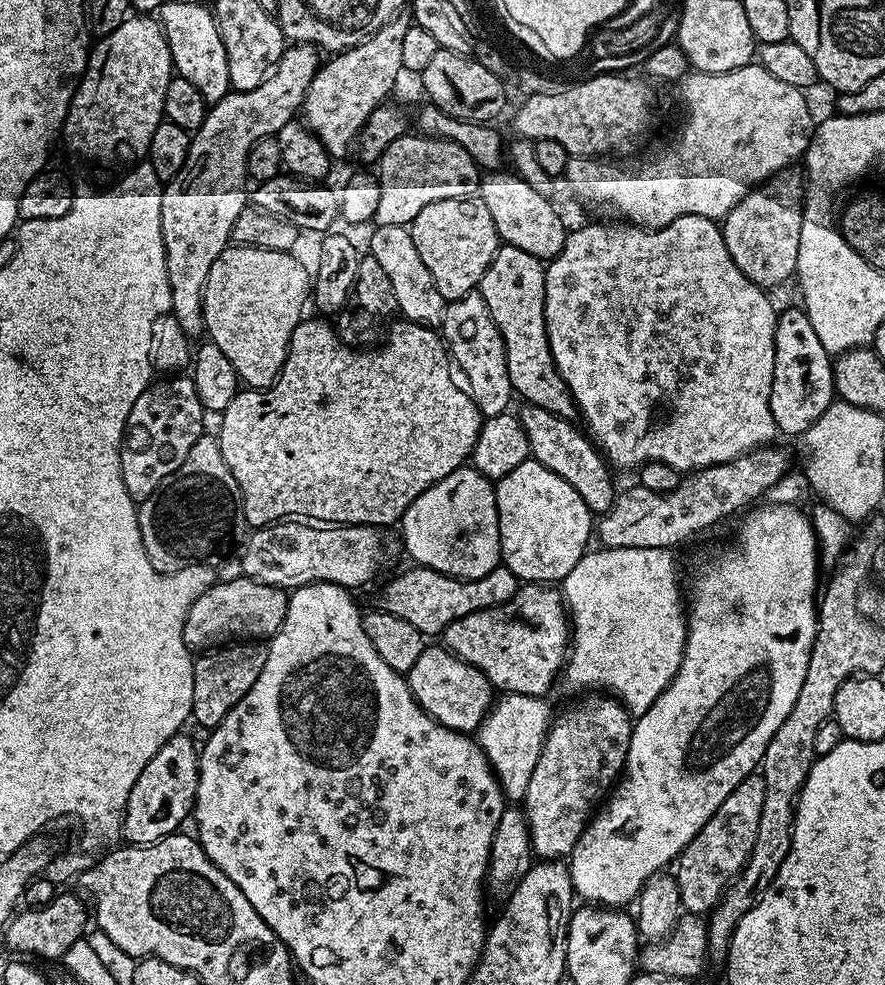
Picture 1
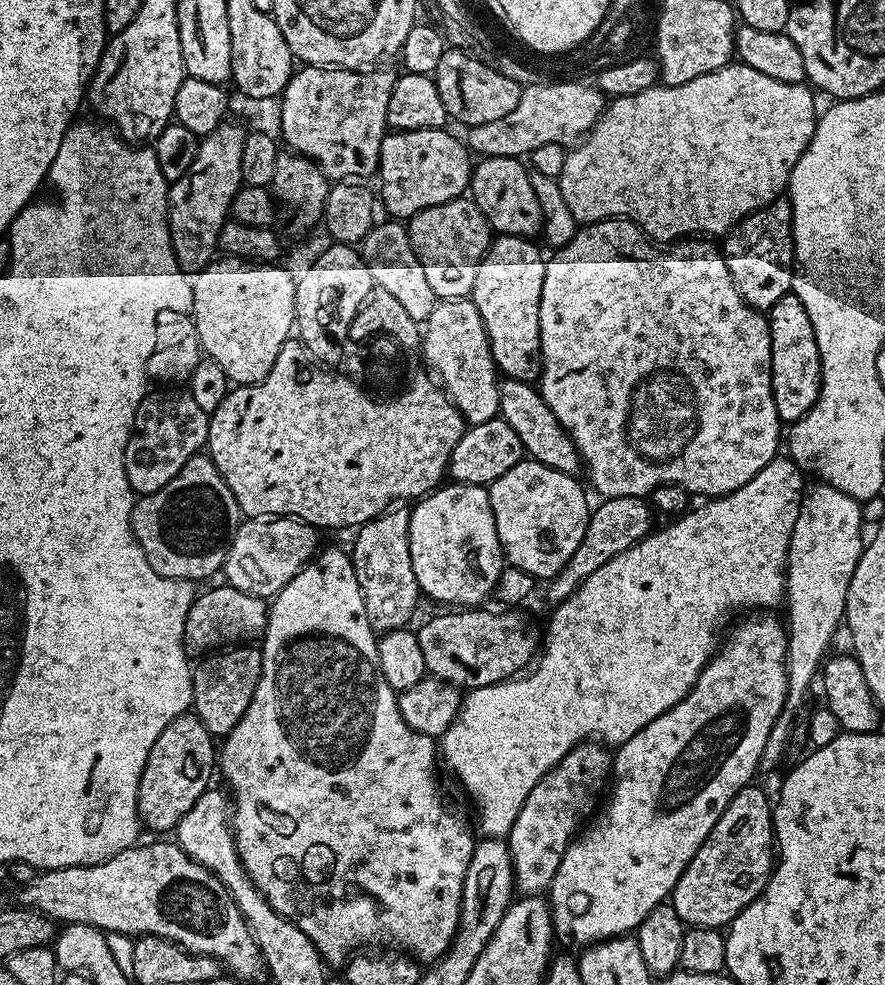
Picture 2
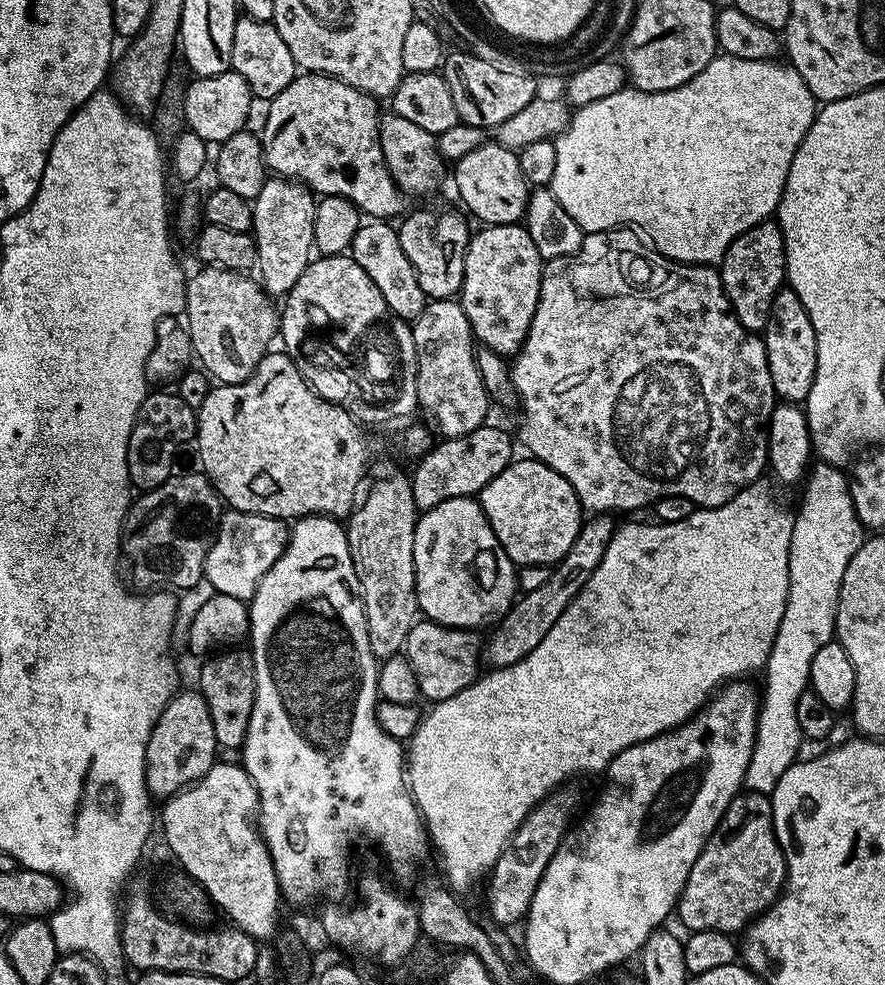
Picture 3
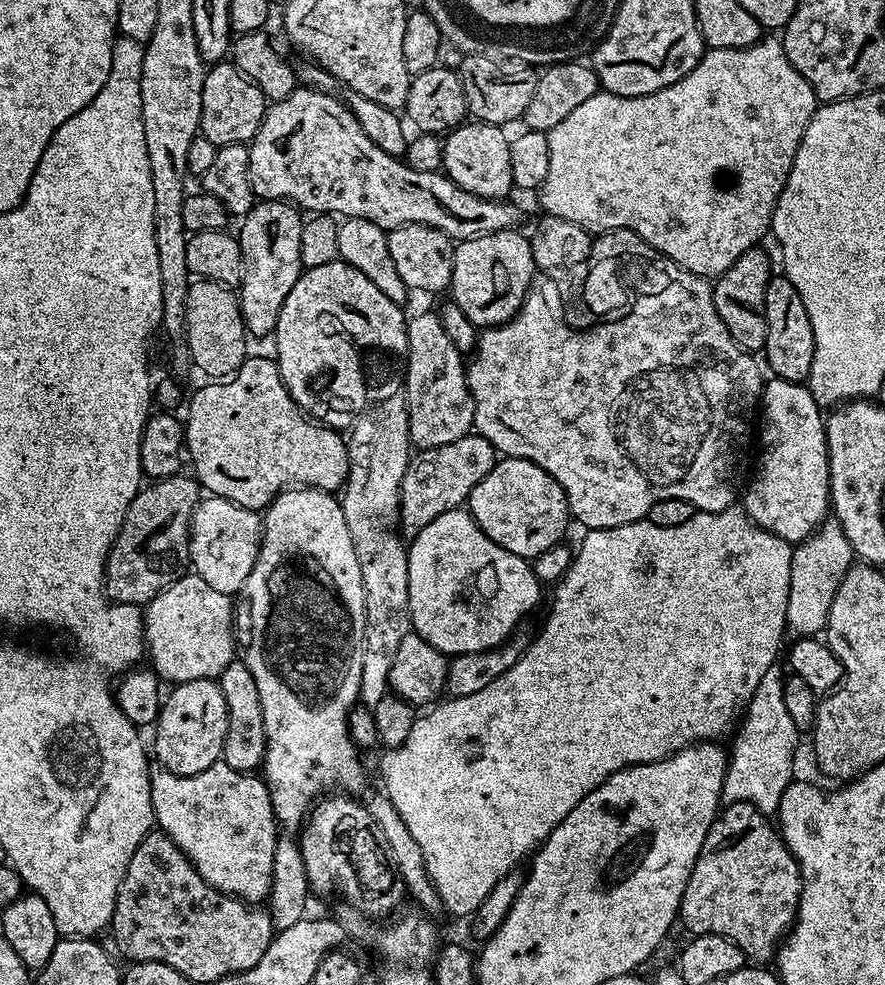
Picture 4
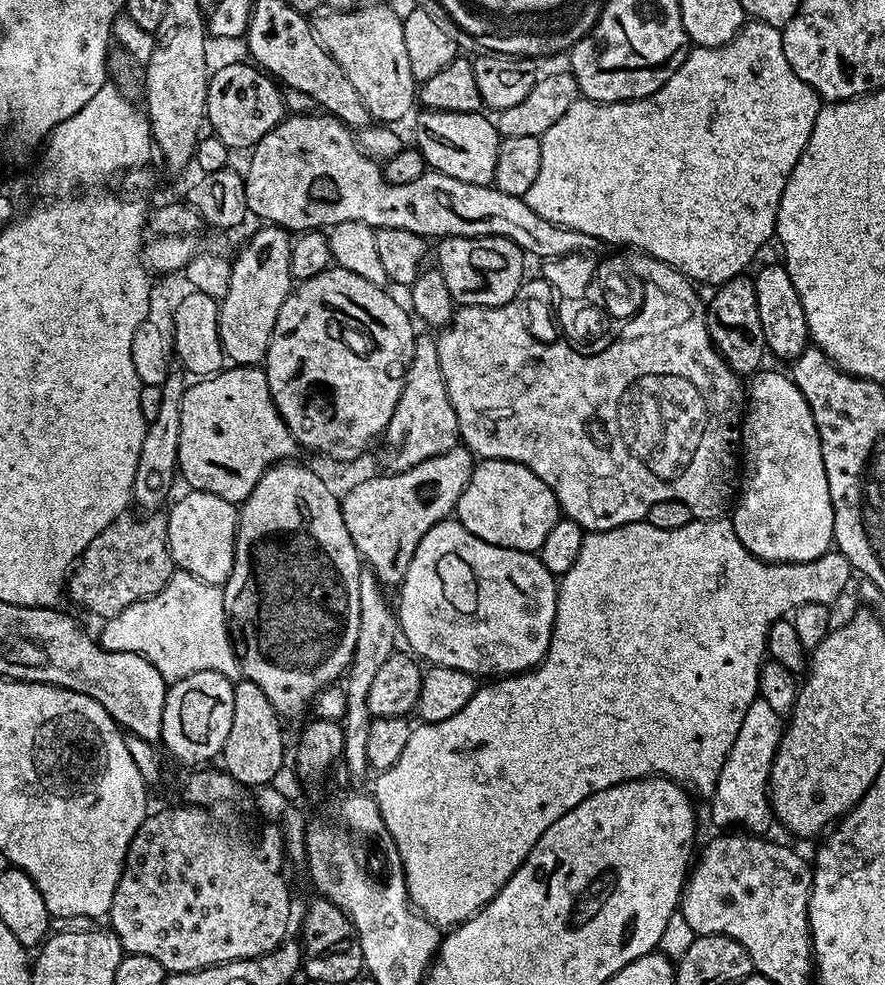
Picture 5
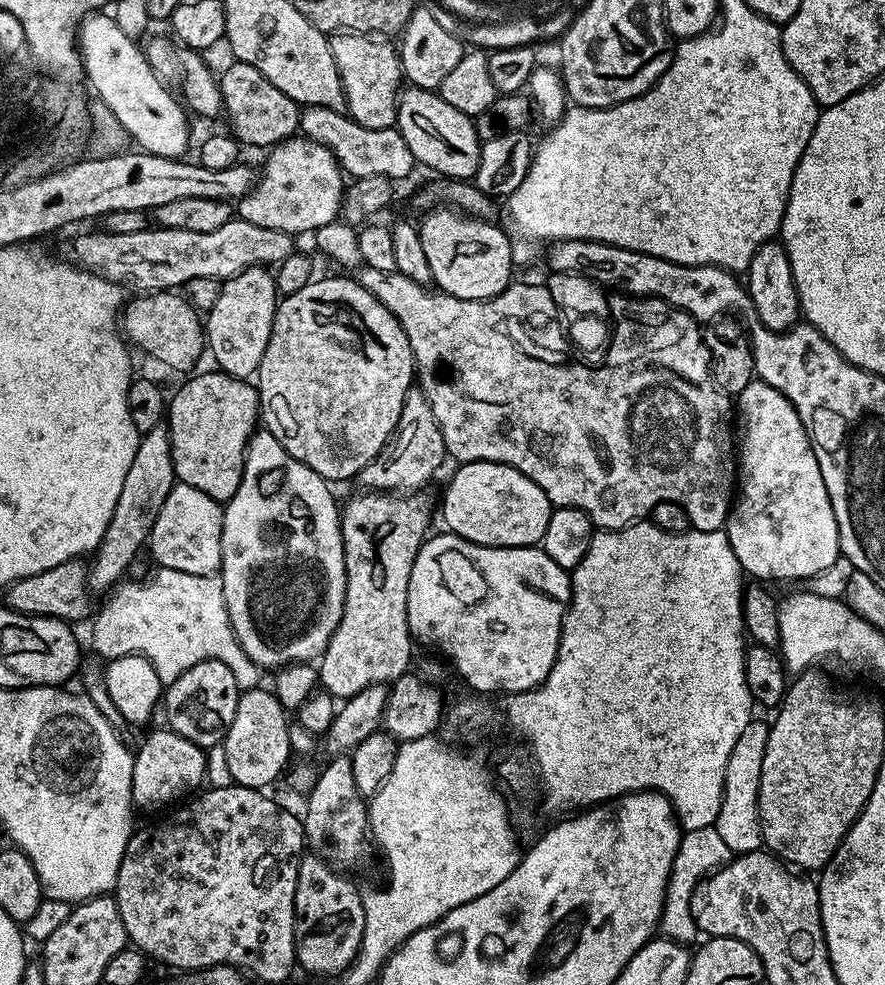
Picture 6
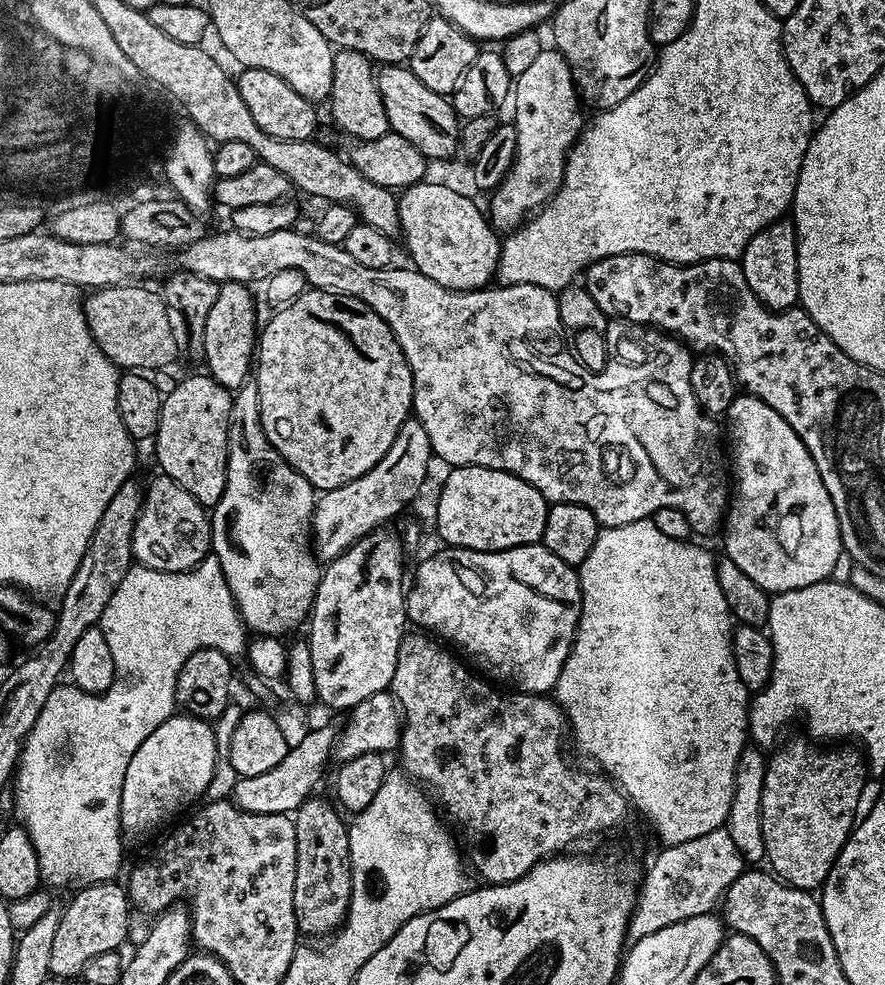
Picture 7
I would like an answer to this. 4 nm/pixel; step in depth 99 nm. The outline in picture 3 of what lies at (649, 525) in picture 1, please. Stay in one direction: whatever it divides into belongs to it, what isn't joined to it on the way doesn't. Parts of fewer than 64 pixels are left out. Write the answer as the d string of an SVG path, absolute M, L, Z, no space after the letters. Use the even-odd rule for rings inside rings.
M608 514L589 515L581 523L578 538L574 538L574 546L570 546L560 563L552 568L550 578L538 587L538 590L523 593L512 607L499 617L497 624L500 625L493 630L492 637L485 639L482 644L482 660L489 669L514 666L514 662L526 658L526 654L530 654L530 650L534 650L534 646L538 646L538 642L546 638L550 626L554 626L554 622L562 618L562 610L570 606L582 586L586 586L598 562L602 562L602 554L606 554L606 546L618 527L617 521L612 520L615 519Z

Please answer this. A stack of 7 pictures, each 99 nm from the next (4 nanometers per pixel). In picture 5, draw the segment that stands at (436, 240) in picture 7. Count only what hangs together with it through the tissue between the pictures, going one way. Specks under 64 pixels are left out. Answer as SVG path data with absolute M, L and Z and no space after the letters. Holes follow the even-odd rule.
M446 236L439 241L440 249L435 249L434 260L440 269L442 278L446 278L446 286L450 286L450 294L460 306L502 306L508 304L518 294L520 285L526 279L524 273L525 253L513 240L501 236Z

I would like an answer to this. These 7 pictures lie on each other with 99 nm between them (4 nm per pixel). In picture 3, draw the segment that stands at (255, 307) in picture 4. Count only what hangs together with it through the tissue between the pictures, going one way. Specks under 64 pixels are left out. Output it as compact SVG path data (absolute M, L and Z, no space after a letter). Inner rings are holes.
M273 175L259 192L258 198L251 201L253 224L251 234L256 239L256 262L259 283L269 297L283 297L302 278L314 256L316 235L316 206L318 200L313 192L287 176Z

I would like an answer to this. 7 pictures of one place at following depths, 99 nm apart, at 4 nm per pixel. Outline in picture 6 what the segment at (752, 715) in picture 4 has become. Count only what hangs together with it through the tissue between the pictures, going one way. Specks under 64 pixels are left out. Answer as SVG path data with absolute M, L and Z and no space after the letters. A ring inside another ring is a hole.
M754 718L742 730L734 750L730 750L730 762L726 762L726 782L722 794L722 810L718 810L715 827L719 837L728 845L733 854L761 851L764 839L758 814L758 786L762 782L762 758L766 755L768 724Z

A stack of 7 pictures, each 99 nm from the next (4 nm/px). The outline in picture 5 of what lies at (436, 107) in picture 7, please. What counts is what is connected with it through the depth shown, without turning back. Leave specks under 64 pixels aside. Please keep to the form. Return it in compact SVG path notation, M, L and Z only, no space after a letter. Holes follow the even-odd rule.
M421 111L416 120L415 147L424 155L424 163L431 171L441 172L450 178L458 178L458 182L471 184L492 184L494 166L498 166L498 150L502 139L500 132L491 119L484 117L483 111L478 112L430 112Z

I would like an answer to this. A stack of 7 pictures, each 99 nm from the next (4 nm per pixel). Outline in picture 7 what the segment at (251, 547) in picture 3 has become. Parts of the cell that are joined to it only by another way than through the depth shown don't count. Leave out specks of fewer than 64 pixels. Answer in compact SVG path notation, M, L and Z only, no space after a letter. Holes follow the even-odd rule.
M156 474L146 484L144 505L134 526L132 554L135 563L158 571L191 572L211 547L212 521L204 505L169 476Z

